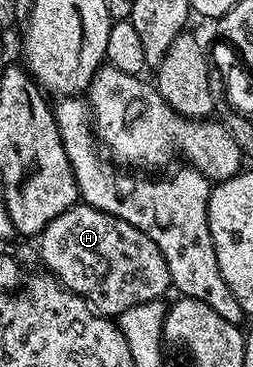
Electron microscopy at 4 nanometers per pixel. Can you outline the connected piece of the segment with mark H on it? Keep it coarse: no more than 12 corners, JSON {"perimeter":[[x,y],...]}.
{"perimeter":[[84,202],[38,243],[66,291],[110,318],[162,299],[166,259]]}

